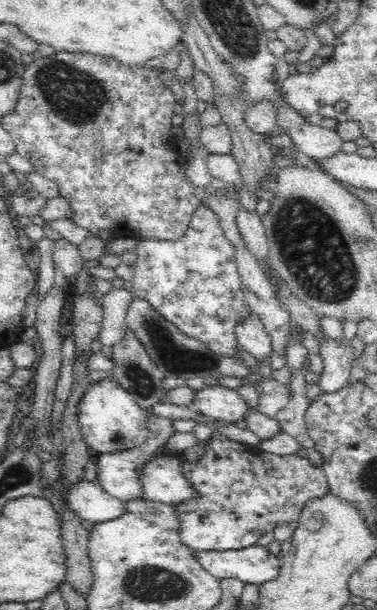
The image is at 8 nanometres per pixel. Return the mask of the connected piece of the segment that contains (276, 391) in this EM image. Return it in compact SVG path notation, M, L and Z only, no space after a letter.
M261 376L254 386L259 396L259 412L268 417L275 418L290 400L290 387L275 379Z

